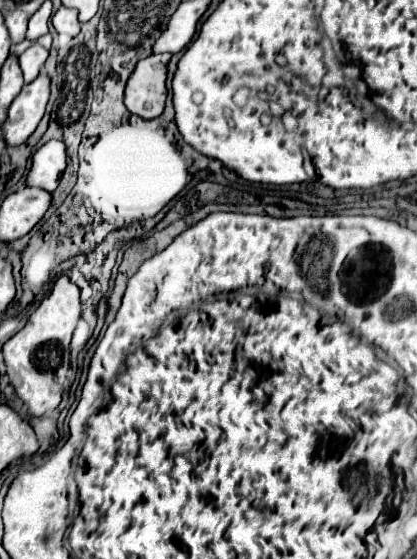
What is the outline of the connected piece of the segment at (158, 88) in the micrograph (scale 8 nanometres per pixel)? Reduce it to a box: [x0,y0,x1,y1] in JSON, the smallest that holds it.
[125,53,171,119]

